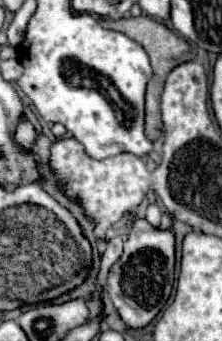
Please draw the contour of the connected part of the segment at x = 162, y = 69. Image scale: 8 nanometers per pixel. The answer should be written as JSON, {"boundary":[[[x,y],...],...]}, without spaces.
{"boundary":[[[137,16],[137,18],[121,18],[121,20],[101,20],[101,24],[109,30],[117,30],[117,32],[123,32],[127,34],[129,38],[133,38],[135,42],[139,42],[145,52],[149,54],[151,58],[151,66],[153,66],[153,78],[149,80],[147,84],[147,114],[145,114],[145,126],[147,126],[147,138],[149,140],[159,140],[161,134],[163,134],[163,122],[161,122],[161,92],[163,92],[163,84],[165,84],[165,78],[167,74],[181,62],[187,62],[187,60],[193,60],[193,48],[183,40],[179,38],[175,32],[171,32],[165,24],[157,22],[155,18],[151,16]]]}

